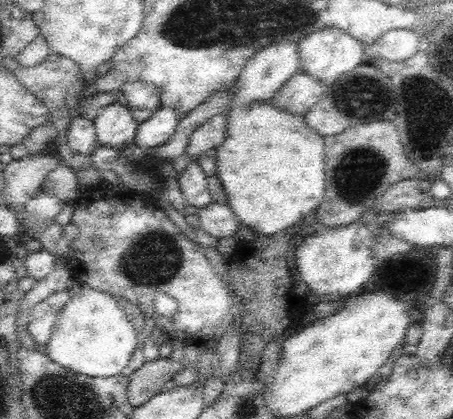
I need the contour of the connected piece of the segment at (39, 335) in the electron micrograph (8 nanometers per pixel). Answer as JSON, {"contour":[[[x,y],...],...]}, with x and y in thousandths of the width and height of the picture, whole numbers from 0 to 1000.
{"contour":[[[150,692],[124,695],[91,721],[79,723],[49,764],[53,780],[77,811],[84,831],[93,835],[99,831],[119,766],[148,718],[152,718]]]}

